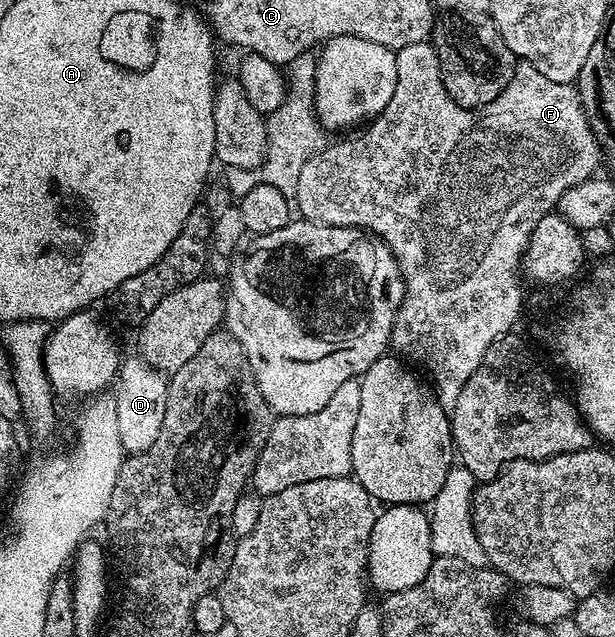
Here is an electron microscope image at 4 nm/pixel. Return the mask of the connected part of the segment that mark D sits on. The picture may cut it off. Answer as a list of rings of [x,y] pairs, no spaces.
[[[139,355],[125,356],[121,360],[120,371],[114,382],[114,411],[118,414],[118,439],[122,439],[125,454],[146,451],[146,447],[158,439],[162,419],[166,419],[168,383],[169,378],[165,374],[146,364]]]

